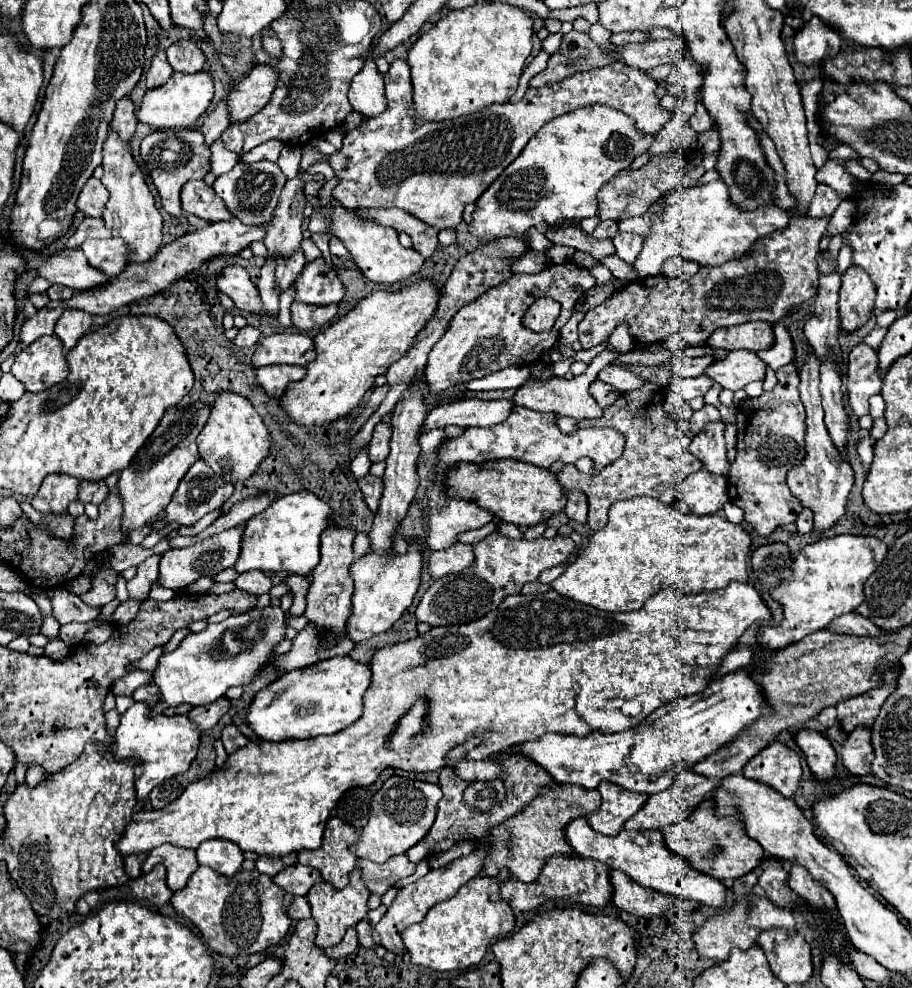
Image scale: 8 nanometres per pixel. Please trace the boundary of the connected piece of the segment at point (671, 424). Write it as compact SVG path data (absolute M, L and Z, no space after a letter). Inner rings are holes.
M645 381L645 387L639 387L637 391L619 393L615 403L603 409L601 419L579 421L581 425L617 429L619 433L625 435L623 455L615 463L603 467L597 475L581 473L573 463L565 465L557 475L563 487L579 489L587 495L587 501L589 501L587 525L593 531L599 531L601 527L605 527L607 511L615 501L633 499L641 495L655 497L665 505L677 507L683 513L687 513L687 505L681 501L677 487L681 485L681 479L685 479L689 473L699 471L703 465L697 457L689 453L691 438L677 429L677 421L671 417L671 413L663 409L663 403L665 403L663 393L665 393L665 387L661 387L655 381Z

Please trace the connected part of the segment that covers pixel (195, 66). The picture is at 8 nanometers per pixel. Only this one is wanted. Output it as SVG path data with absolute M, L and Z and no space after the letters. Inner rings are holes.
M181 39L181 41L173 43L167 49L167 57L169 57L171 67L181 73L197 73L205 65L205 57L203 57L201 49L189 39Z

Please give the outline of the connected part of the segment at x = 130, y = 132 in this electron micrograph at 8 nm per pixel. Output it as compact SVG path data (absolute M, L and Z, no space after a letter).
M123 97L117 103L117 109L113 113L113 121L111 121L111 129L117 131L119 139L123 139L125 143L129 143L135 135L135 127L137 127L137 119L135 119L135 105L129 101L129 97Z

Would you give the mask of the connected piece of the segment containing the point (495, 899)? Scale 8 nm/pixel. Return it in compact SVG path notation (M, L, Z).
M505 869L505 875L499 877L479 875L471 879L451 899L433 905L423 921L407 927L401 937L411 961L433 971L463 971L479 965L489 943L511 935L515 927L515 915L499 893L503 877L509 879L511 873Z

